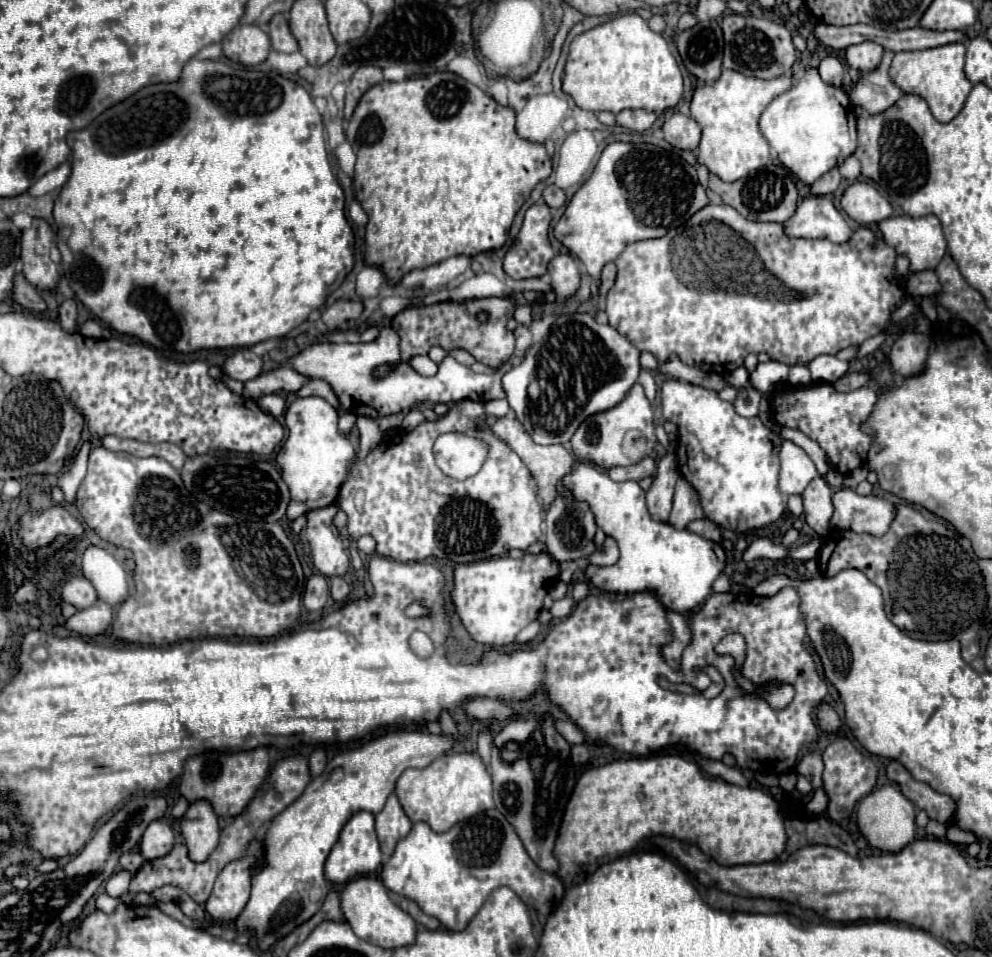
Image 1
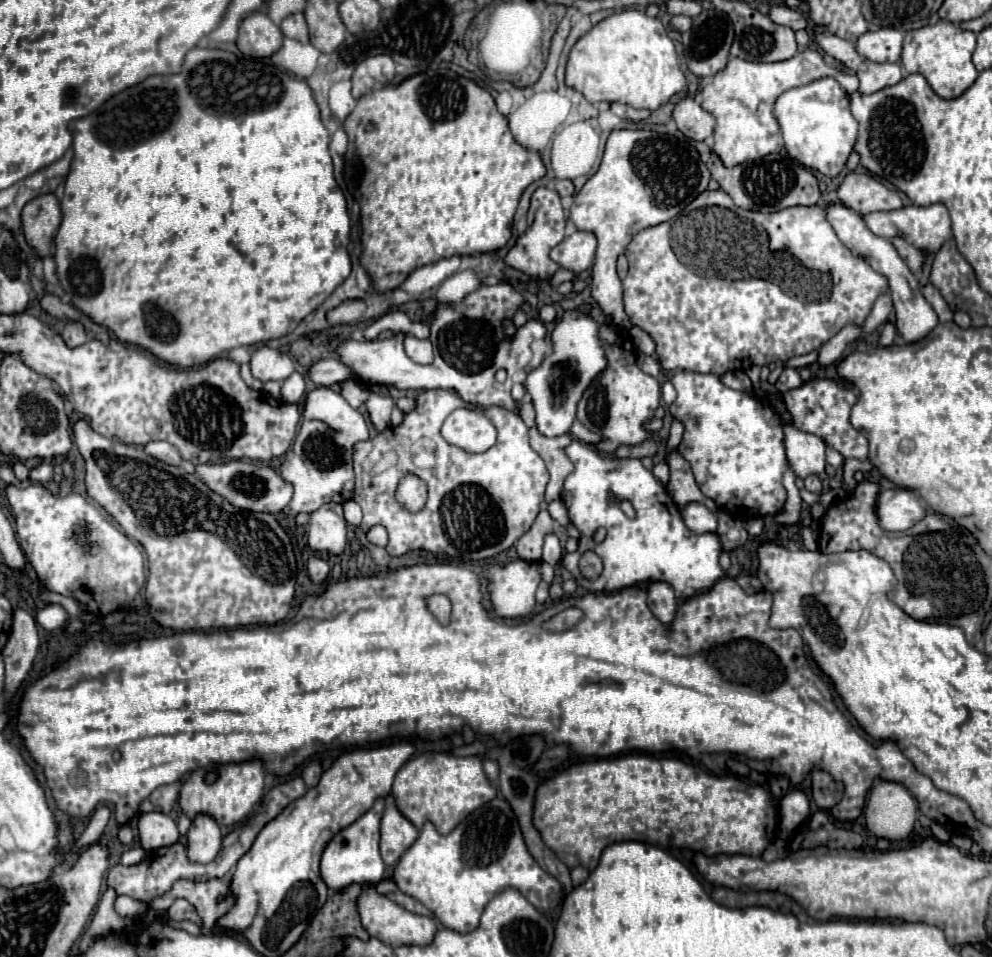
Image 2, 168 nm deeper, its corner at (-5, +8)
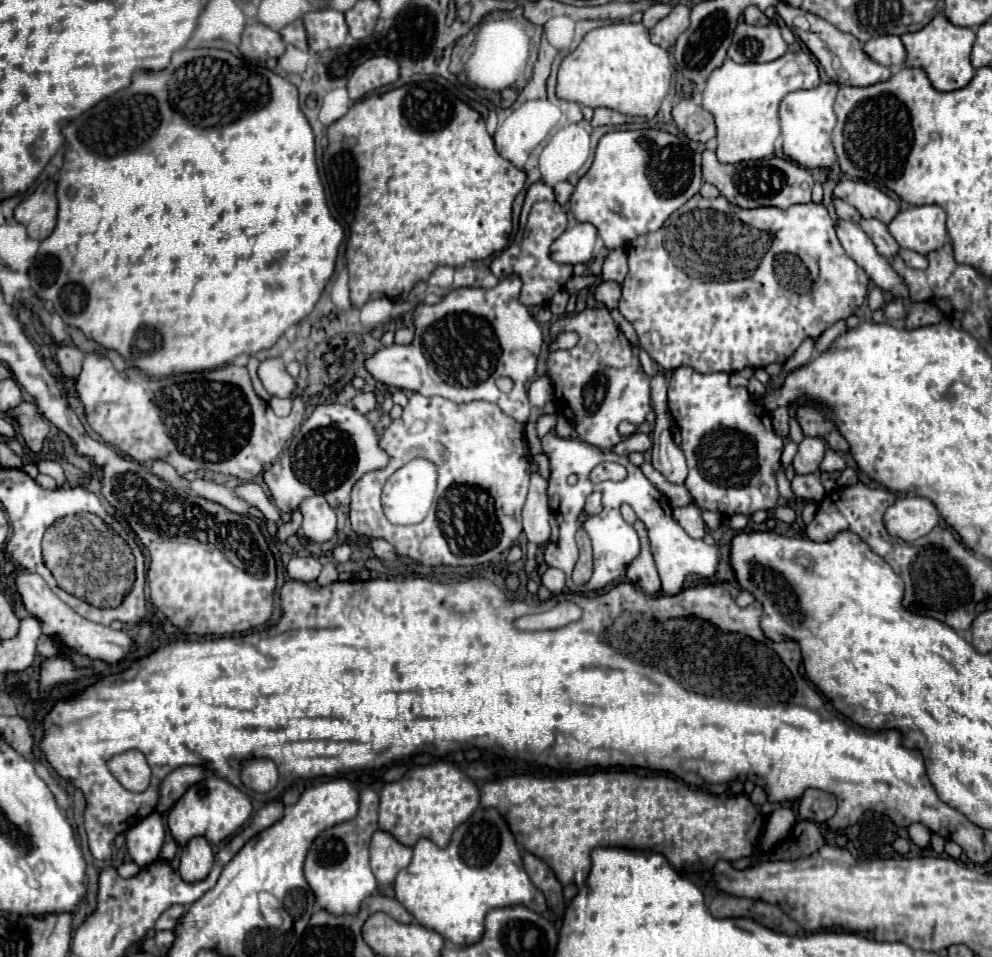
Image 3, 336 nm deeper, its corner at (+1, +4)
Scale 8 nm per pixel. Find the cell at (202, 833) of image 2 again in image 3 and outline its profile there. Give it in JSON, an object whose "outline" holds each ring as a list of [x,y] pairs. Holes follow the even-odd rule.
{"outline":[[[202,836],[192,838],[180,852],[178,872],[182,880],[188,880],[188,884],[192,884],[192,880],[204,880],[204,876],[208,876],[212,862],[214,862],[214,852],[210,844]]]}

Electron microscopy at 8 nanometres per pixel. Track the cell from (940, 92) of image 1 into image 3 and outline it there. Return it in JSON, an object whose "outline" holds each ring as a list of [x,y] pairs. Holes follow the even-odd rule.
{"outline":[[[936,14],[930,24],[926,24],[922,30],[904,34],[902,42],[906,46],[906,66],[910,68],[924,68],[932,86],[940,92],[952,92],[958,88],[964,88],[972,76],[974,68],[970,64],[970,50],[974,44],[974,30],[954,26],[944,14]]]}

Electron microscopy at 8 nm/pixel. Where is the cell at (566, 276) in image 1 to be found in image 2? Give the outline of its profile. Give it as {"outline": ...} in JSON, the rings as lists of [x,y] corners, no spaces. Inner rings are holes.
{"outline":[[[574,232],[570,238],[562,240],[552,252],[550,252],[550,258],[574,272],[574,274],[580,274],[584,272],[592,260],[594,260],[594,252],[596,252],[596,238],[594,234],[588,234],[588,232]]]}

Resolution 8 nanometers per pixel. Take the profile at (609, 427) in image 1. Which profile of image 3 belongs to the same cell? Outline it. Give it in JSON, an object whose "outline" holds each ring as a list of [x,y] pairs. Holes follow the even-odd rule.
{"outline":[[[586,308],[574,316],[562,316],[550,324],[550,334],[556,338],[562,332],[576,332],[580,336],[578,344],[570,350],[552,350],[546,360],[546,376],[554,386],[554,404],[562,416],[566,416],[580,438],[592,446],[612,450],[622,438],[618,434],[618,424],[628,420],[630,424],[642,424],[646,414],[652,410],[650,406],[650,378],[644,374],[640,360],[632,354],[632,346],[620,328],[614,324],[608,308]]]}

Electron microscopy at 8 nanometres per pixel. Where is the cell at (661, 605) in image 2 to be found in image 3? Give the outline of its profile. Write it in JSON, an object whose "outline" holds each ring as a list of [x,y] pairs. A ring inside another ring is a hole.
{"outline":[[[636,522],[636,530],[638,530],[638,536],[640,536],[640,556],[636,556],[636,560],[632,560],[632,564],[628,564],[626,568],[626,578],[632,580],[634,584],[638,584],[648,596],[656,596],[660,592],[660,578],[658,578],[658,572],[656,572],[656,566],[654,566],[654,558],[652,558],[652,552],[648,548],[648,534],[646,534],[646,528],[642,522]]]}

